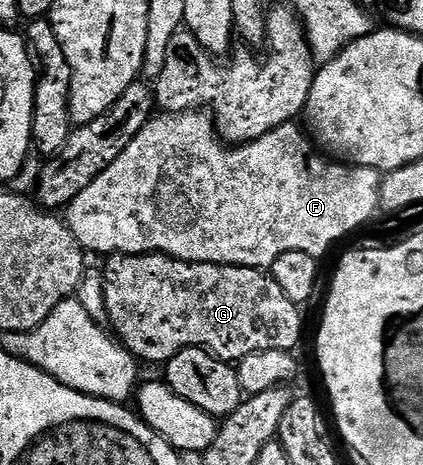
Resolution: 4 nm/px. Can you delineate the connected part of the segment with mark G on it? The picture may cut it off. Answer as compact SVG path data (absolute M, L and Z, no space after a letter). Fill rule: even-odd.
M116 254L109 260L112 260L108 264L112 273L107 273L104 281L104 306L108 310L108 320L116 327L115 335L118 337L119 343L127 348L133 357L139 358L141 361L144 359L167 362L184 348L202 348L219 356L222 360L239 362L255 352L265 352L266 350L292 352L295 344L300 340L300 331L304 328L303 322L300 321L301 309L294 302L290 302L290 298L286 298L286 294L282 294L282 286L278 286L278 282L274 282L274 278L267 271L258 268L239 268L233 264L192 264L189 260L176 260L173 256L159 254L142 256Z

